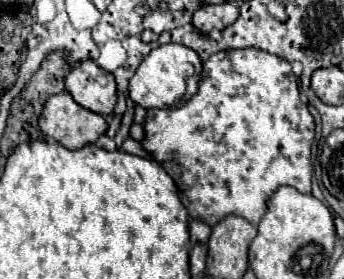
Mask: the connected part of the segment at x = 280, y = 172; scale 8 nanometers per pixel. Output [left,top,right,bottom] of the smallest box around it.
[143,48,315,226]

